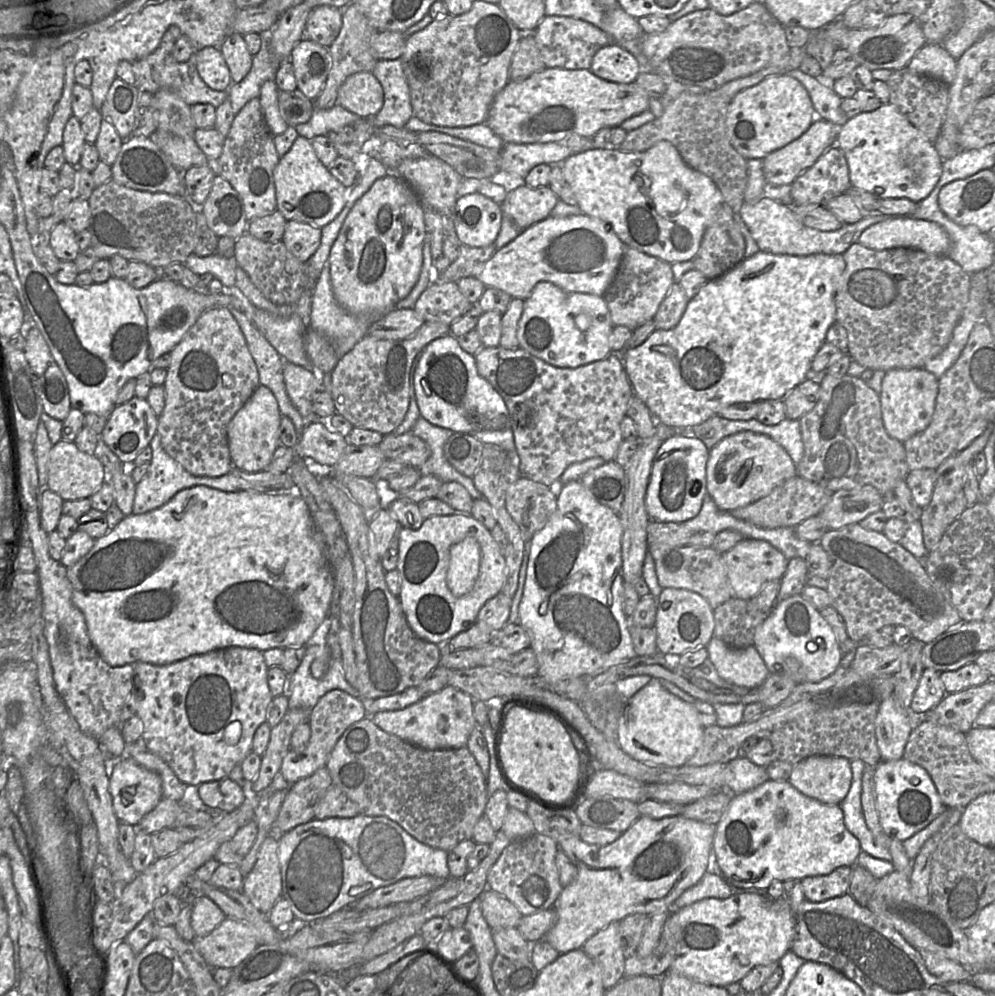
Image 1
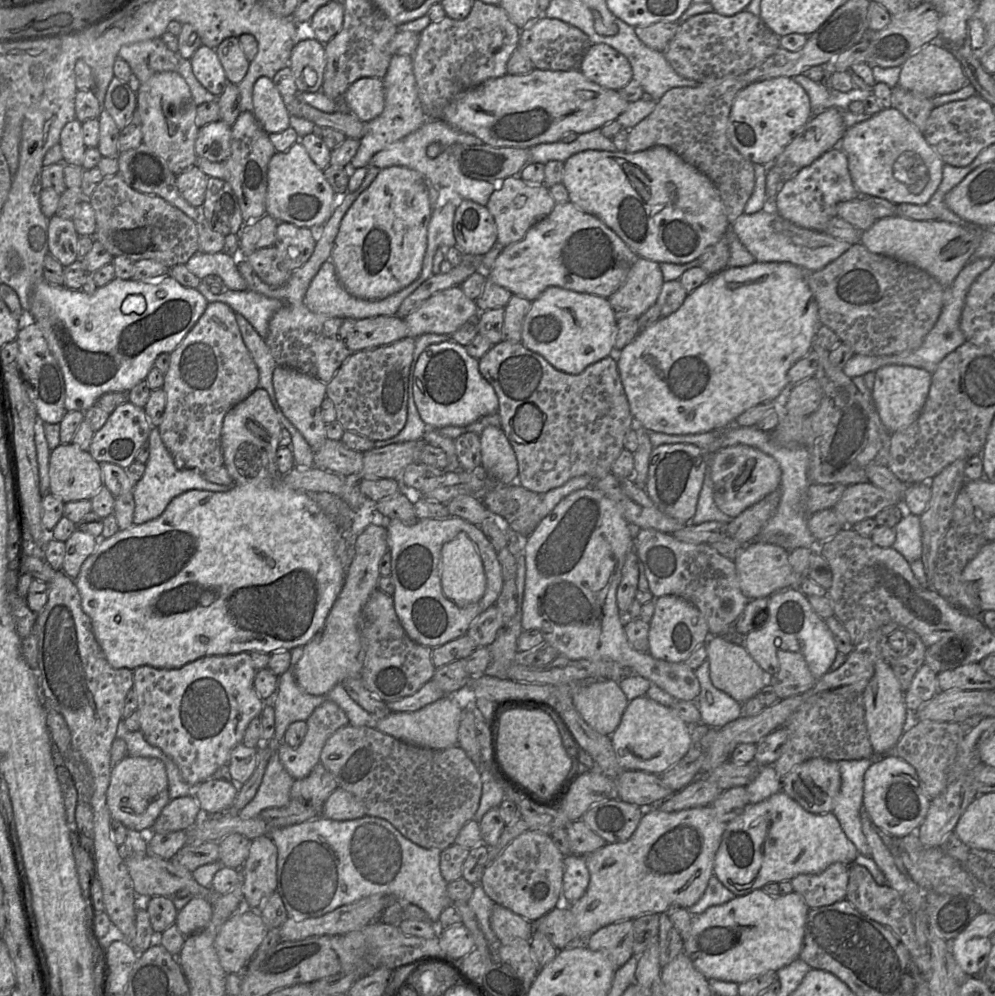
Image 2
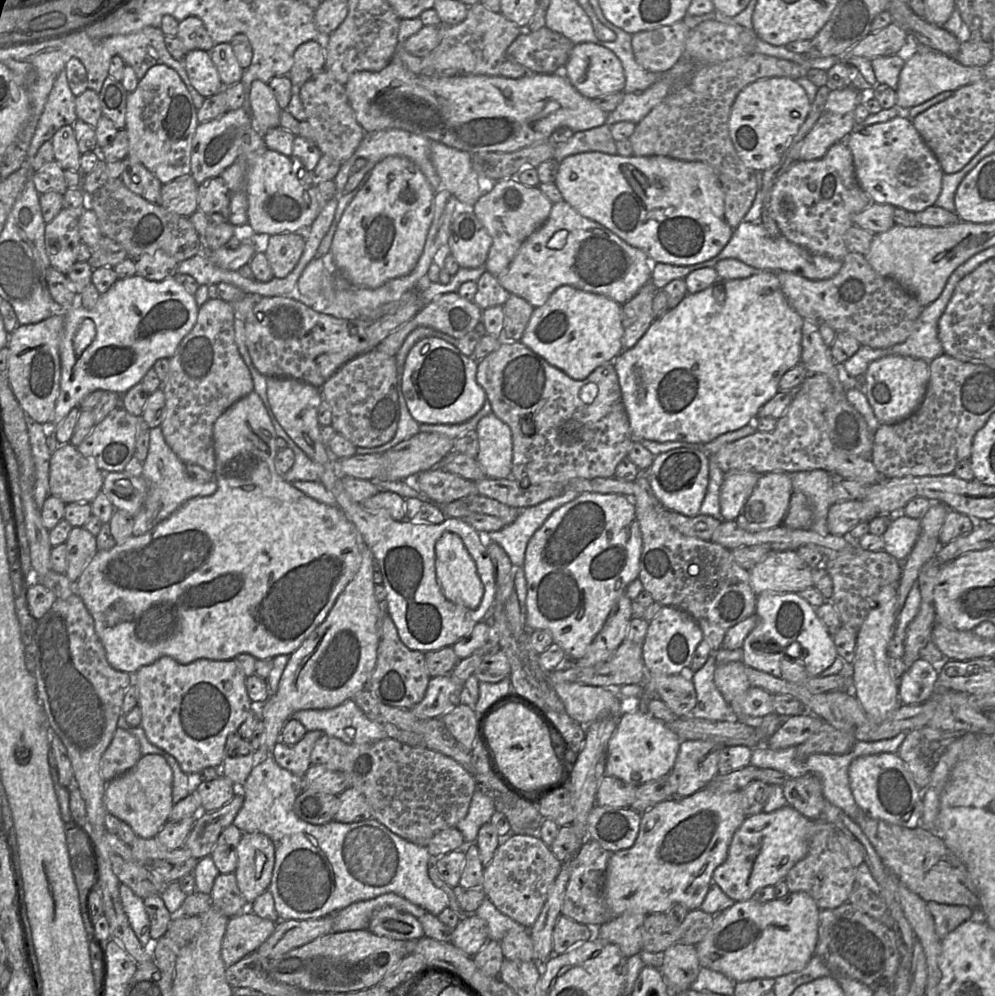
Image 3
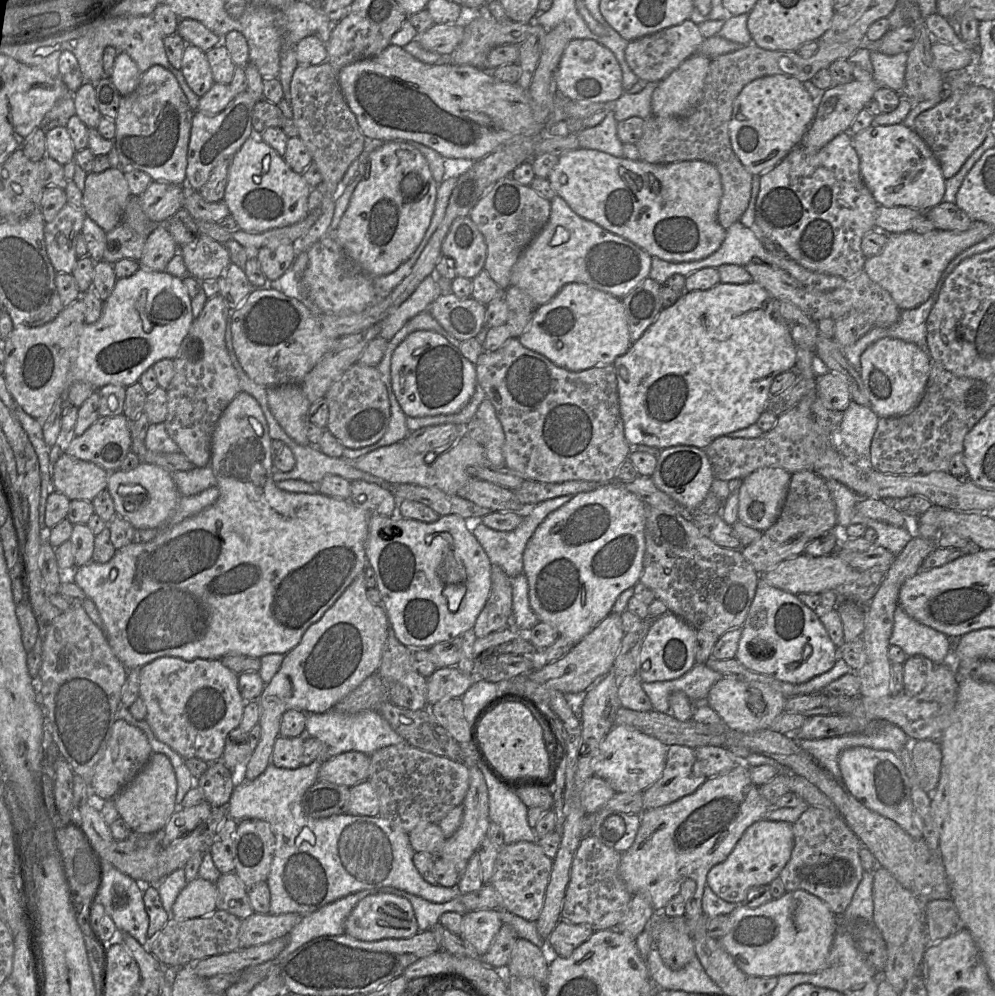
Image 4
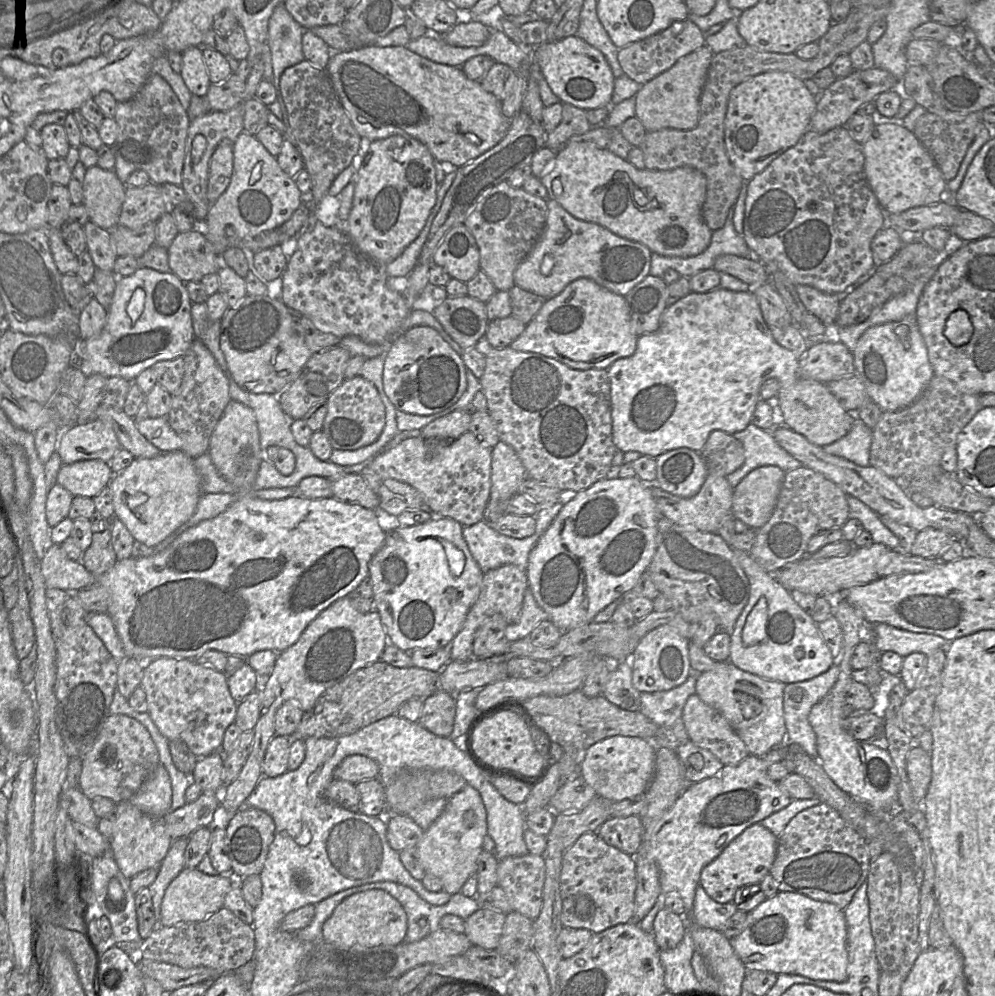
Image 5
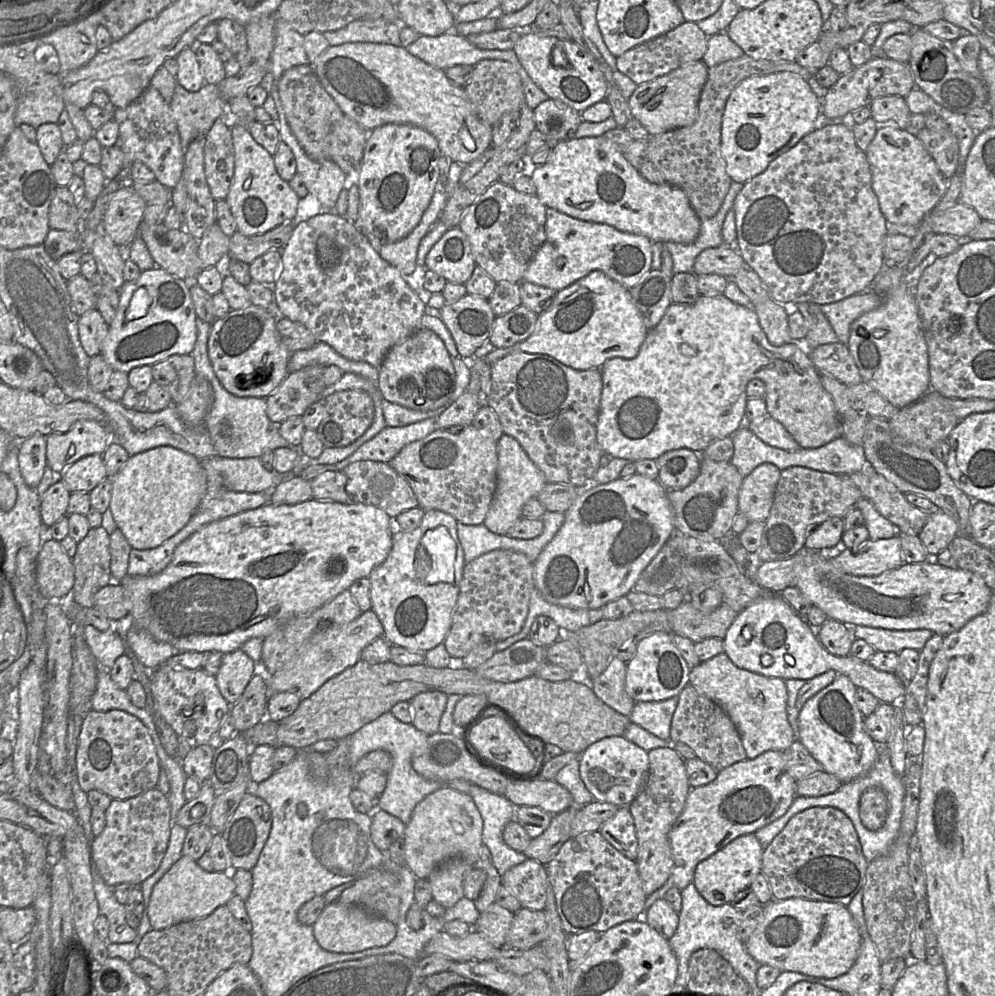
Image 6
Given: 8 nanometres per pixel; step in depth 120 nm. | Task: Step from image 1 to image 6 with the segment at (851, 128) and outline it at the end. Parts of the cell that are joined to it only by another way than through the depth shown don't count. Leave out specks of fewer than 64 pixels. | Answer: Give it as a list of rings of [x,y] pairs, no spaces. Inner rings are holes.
[[[879,124],[865,152],[872,170],[873,190],[887,221],[919,227],[945,194],[949,179],[938,169],[922,142],[898,124]]]

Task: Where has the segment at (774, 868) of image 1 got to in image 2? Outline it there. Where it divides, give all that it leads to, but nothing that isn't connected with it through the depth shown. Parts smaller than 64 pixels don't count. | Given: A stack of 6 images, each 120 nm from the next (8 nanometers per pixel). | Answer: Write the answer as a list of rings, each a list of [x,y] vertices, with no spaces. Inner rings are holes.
[[[781,790],[759,803],[748,804],[739,816],[727,823],[715,855],[713,875],[736,896],[744,896],[771,882],[791,881],[799,874],[821,873],[836,862],[850,865],[857,854],[857,848],[847,838],[832,812],[807,812]]]

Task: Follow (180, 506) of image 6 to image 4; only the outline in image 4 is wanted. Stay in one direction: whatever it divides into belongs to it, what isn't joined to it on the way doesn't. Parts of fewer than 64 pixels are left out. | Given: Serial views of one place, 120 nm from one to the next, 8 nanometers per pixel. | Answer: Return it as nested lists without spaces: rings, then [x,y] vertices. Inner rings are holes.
[[[144,462],[130,471],[118,469],[109,472],[107,490],[116,515],[129,521],[136,530],[153,529],[165,524],[175,512],[181,497],[169,470]]]

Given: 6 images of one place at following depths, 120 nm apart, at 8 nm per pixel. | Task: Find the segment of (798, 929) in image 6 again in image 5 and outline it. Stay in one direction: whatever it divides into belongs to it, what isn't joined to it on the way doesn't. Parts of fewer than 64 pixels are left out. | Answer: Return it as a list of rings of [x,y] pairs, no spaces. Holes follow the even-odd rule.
[[[778,892],[748,913],[743,931],[729,939],[747,971],[801,975],[813,980],[847,980],[847,925],[844,911],[829,902]]]

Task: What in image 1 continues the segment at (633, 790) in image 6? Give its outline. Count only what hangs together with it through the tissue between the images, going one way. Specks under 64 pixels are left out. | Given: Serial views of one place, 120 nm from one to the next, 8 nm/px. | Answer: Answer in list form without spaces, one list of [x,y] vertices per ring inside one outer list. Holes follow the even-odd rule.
[[[658,678],[625,701],[618,721],[616,742],[631,758],[666,767],[681,767],[695,754],[702,743],[704,726],[693,704],[666,690]]]

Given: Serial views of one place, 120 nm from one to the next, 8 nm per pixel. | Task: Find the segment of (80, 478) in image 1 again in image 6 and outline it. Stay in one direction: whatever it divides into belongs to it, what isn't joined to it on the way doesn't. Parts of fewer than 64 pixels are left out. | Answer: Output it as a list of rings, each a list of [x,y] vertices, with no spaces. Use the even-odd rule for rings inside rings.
[[[100,454],[80,458],[61,474],[61,479],[70,492],[89,493],[106,477],[106,466]]]

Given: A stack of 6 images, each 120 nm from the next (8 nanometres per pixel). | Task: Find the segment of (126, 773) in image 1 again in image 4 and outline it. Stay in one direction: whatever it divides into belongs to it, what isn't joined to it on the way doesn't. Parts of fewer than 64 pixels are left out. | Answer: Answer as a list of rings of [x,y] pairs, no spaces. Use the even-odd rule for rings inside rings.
[[[153,753],[144,768],[114,798],[119,816],[134,833],[161,834],[166,823],[178,809],[176,805],[177,779],[170,759]]]

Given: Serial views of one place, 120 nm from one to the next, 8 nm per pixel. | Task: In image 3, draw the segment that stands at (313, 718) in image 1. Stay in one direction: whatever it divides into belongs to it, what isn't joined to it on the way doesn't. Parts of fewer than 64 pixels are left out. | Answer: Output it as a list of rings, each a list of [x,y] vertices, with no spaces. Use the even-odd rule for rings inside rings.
[[[320,730],[307,731],[302,739],[293,745],[278,741],[272,755],[276,763],[295,775],[303,776],[312,765],[310,755],[316,741],[325,735]]]

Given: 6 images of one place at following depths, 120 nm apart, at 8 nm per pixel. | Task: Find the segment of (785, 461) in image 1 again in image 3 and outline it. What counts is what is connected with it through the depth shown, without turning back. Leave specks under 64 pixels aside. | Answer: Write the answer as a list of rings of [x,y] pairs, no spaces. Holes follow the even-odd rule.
[[[730,471],[724,474],[719,497],[722,520],[733,521],[738,517],[760,476],[751,471]]]

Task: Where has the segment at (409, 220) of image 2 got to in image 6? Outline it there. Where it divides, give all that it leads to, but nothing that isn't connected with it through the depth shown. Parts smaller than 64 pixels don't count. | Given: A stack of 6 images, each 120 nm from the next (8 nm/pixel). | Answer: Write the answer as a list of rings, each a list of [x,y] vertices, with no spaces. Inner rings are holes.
[[[391,123],[369,131],[358,180],[360,207],[355,224],[378,252],[382,246],[407,237],[420,223],[440,181],[440,157],[438,141],[422,128]]]

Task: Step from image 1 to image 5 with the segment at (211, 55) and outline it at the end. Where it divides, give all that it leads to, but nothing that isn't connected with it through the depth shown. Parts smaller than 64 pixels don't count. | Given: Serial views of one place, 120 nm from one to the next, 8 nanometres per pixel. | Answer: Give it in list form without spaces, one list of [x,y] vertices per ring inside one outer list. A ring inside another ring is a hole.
[[[192,46],[181,53],[180,75],[190,92],[197,96],[206,96],[211,85],[202,50],[200,46]]]

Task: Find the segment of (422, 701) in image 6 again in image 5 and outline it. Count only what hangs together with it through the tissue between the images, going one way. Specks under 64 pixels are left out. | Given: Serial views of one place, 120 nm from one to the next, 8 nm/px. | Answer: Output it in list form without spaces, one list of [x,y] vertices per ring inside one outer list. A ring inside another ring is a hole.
[[[436,691],[423,699],[417,722],[437,736],[449,737],[453,730],[455,713],[455,696],[444,691]]]

